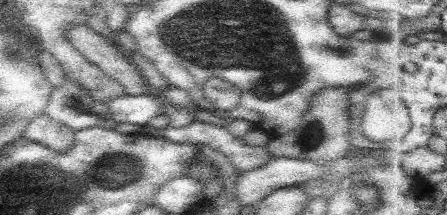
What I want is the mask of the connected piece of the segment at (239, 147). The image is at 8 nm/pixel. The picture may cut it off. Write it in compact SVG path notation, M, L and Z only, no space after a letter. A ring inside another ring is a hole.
M194 121L188 127L165 129L149 129L152 134L163 132L166 139L173 143L205 144L230 158L234 168L240 171L260 169L275 158L268 152L266 146L253 147L246 145L242 138L234 136L226 127L202 121Z

